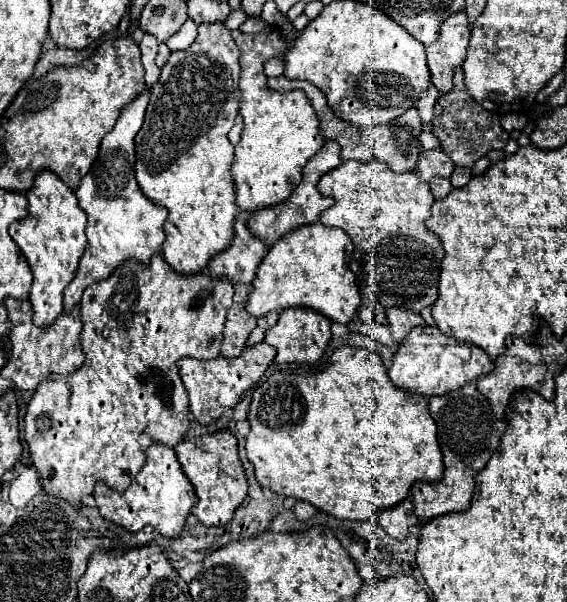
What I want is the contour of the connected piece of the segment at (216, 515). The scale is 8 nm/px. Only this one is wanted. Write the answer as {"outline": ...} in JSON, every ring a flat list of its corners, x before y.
{"outline":[[217,431,209,437,197,437,197,439,185,439,181,445,175,447,177,461,181,463,183,473,191,481,199,501,191,509,191,513,207,527,223,527,227,525,235,509,241,505,241,501,247,497,247,479,245,471,237,453,237,439,231,431]]}

